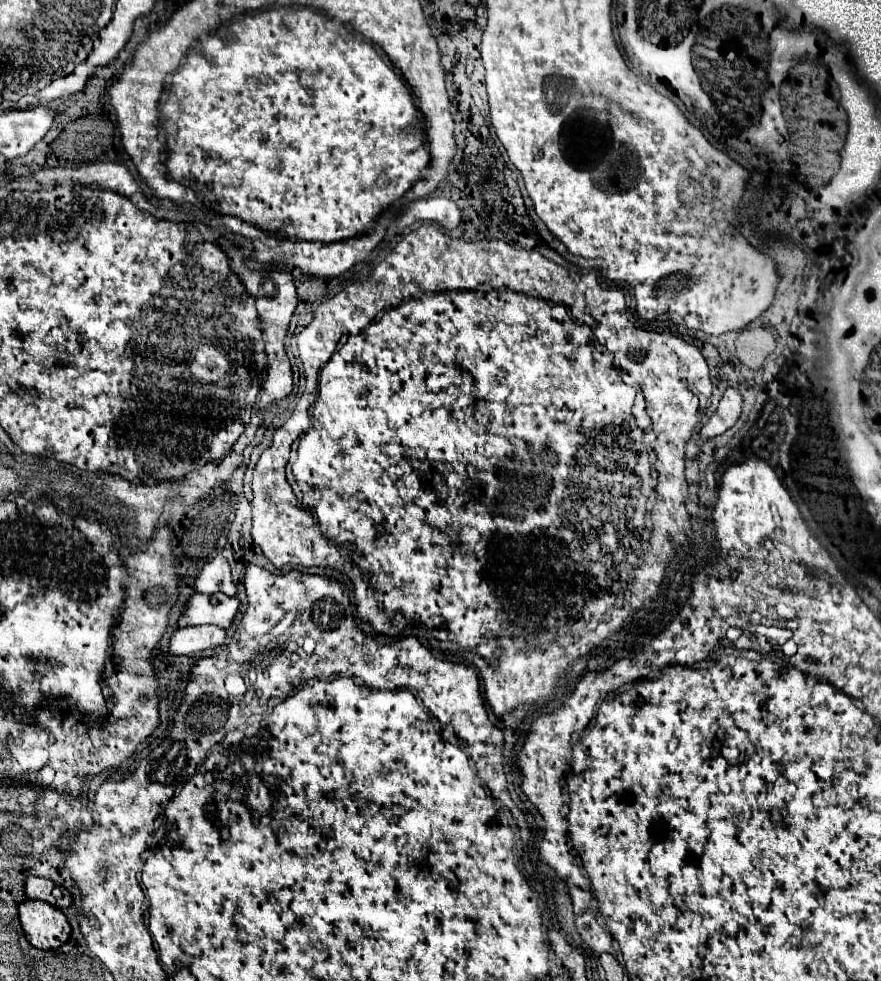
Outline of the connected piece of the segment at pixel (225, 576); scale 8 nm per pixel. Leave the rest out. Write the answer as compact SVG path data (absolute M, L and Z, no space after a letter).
M217 554L213 560L209 560L203 570L199 572L195 584L193 584L195 592L201 594L217 594L223 592L227 596L235 596L237 586L231 578L231 568L229 562L225 560L225 556Z

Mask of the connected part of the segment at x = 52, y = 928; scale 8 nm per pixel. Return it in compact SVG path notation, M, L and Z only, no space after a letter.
M41 900L19 902L19 920L25 938L37 948L59 948L71 934L67 916L59 908Z

